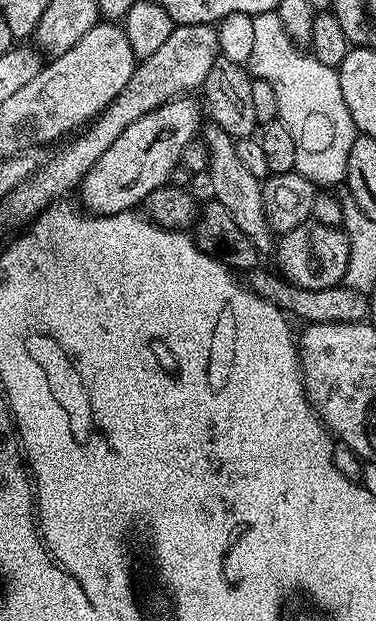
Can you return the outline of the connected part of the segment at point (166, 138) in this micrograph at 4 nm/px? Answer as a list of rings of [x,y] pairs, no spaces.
[[[184,95],[129,123],[109,146],[109,151],[83,176],[77,189],[82,208],[91,215],[113,215],[142,206],[151,192],[172,180],[171,172],[182,162],[185,147],[200,132],[199,113],[201,117],[200,102],[194,96]]]

